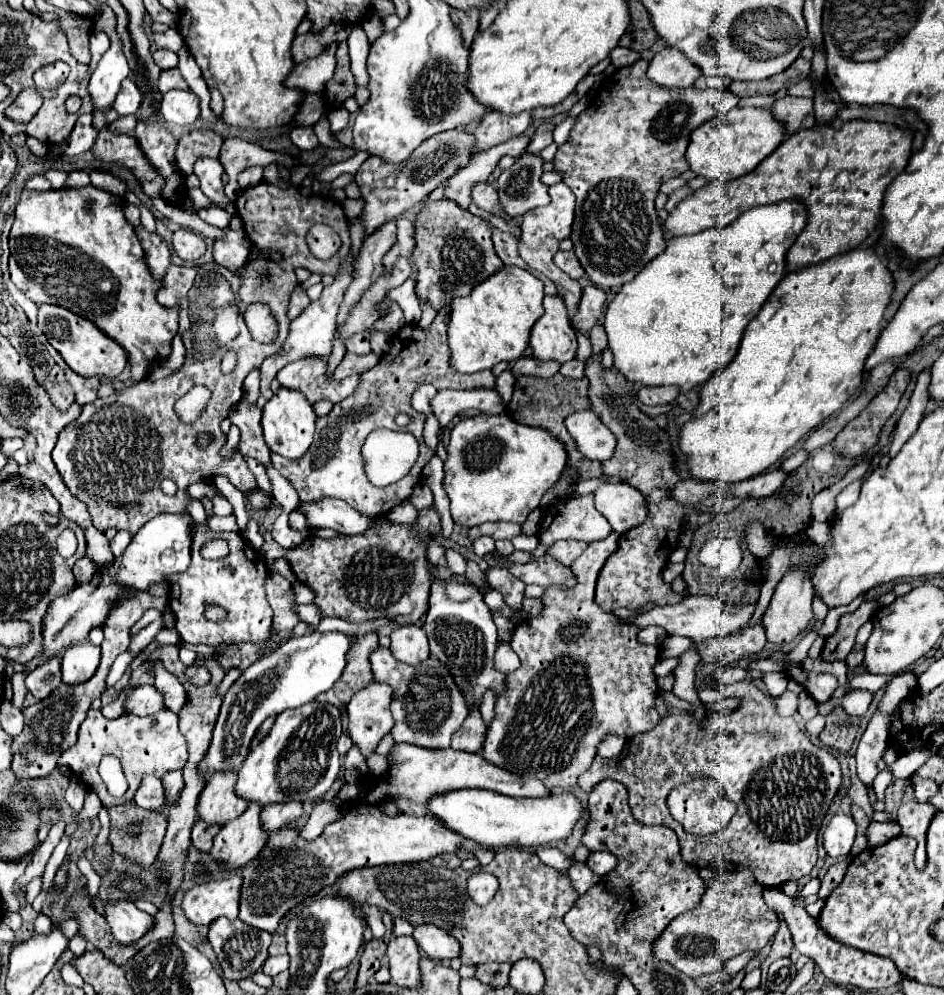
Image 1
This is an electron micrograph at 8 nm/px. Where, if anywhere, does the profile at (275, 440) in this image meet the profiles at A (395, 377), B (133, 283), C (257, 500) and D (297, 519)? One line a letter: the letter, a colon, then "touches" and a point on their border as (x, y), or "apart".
A: touches (305, 451)
B: apart
C: apart
D: apart

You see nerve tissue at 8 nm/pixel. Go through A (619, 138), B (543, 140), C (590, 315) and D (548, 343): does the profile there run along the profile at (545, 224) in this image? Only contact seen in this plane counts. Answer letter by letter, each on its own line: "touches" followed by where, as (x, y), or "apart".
A: touches (574, 204)
B: apart
C: touches (578, 301)
D: touches (564, 304)

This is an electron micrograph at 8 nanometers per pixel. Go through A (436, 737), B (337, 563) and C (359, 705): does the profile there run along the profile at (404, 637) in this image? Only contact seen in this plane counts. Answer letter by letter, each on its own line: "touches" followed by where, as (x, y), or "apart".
A: touches (404, 662)
B: touches (406, 624)
C: apart

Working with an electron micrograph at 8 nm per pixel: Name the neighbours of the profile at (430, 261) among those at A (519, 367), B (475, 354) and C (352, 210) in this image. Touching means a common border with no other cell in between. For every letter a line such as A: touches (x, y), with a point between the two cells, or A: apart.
A: apart
B: touches (476, 286)
C: apart

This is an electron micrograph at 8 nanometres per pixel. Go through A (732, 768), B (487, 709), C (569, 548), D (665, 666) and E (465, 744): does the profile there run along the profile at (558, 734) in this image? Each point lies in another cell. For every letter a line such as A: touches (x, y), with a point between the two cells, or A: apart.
A: touches (645, 731)
B: touches (494, 713)
C: touches (579, 555)
D: touches (654, 668)
E: touches (484, 741)

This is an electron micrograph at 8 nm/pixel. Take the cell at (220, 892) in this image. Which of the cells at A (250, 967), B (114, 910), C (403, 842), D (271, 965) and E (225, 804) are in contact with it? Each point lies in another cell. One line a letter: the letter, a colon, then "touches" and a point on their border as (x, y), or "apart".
A: touches (224, 916)
B: apart
C: touches (239, 896)
D: apart
E: apart

